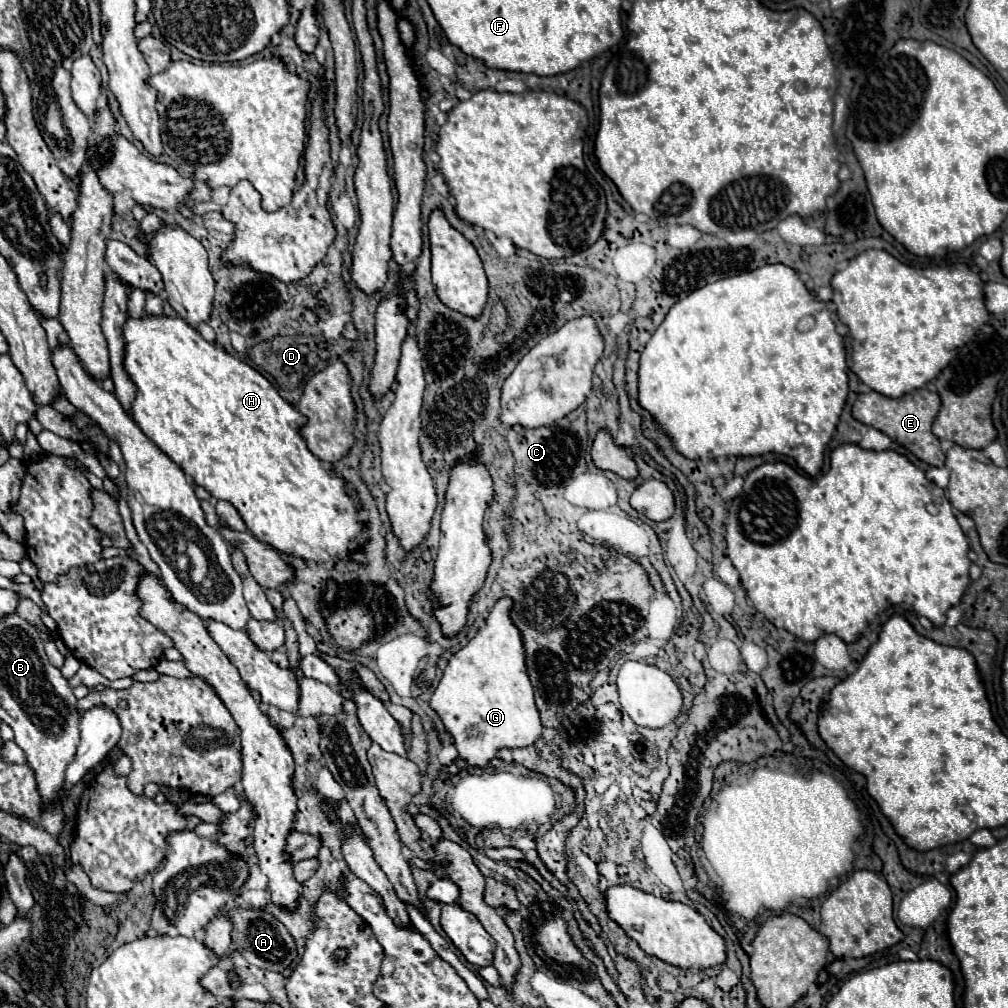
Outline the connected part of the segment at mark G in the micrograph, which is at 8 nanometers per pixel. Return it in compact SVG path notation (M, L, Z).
M501 598L493 606L477 636L453 654L429 702L467 766L485 768L499 750L531 746L541 736L541 720L525 670L521 634L509 622L511 606L509 598Z

